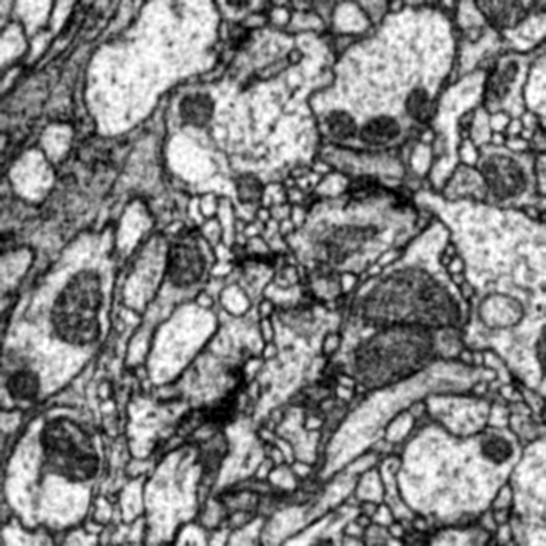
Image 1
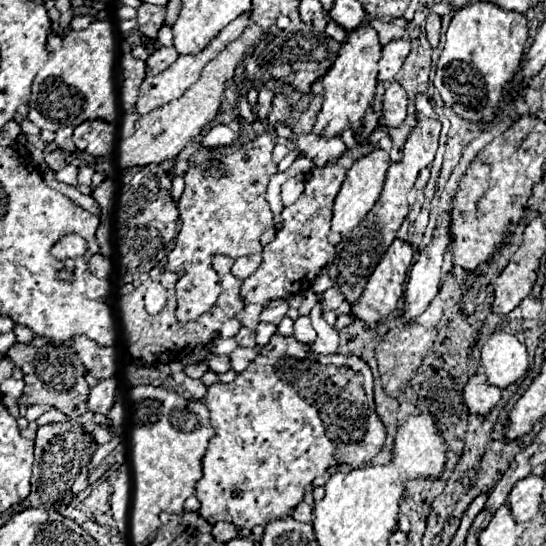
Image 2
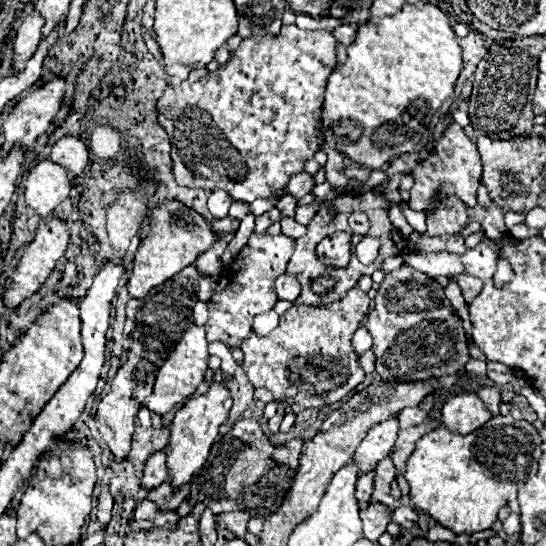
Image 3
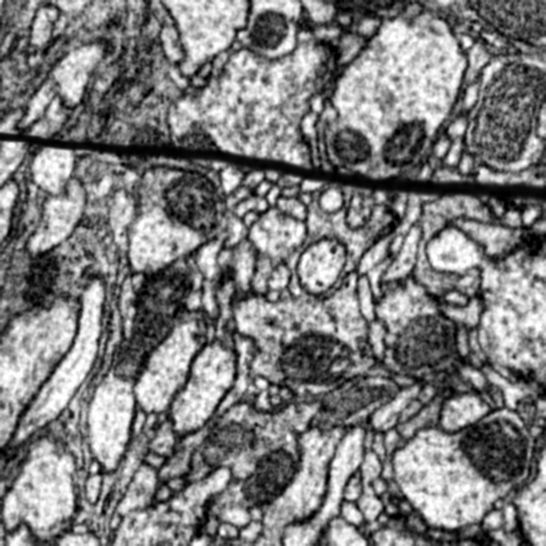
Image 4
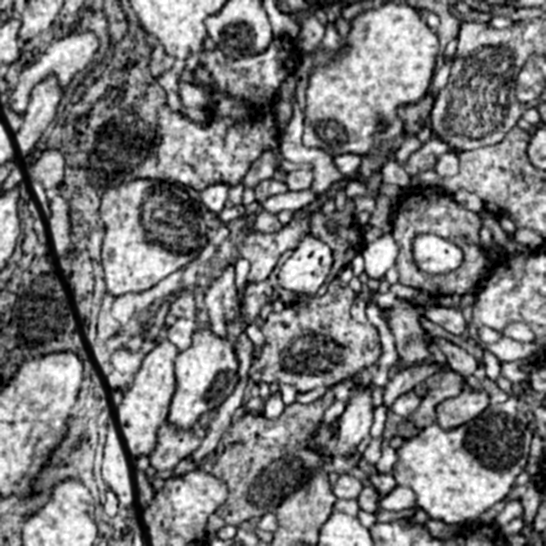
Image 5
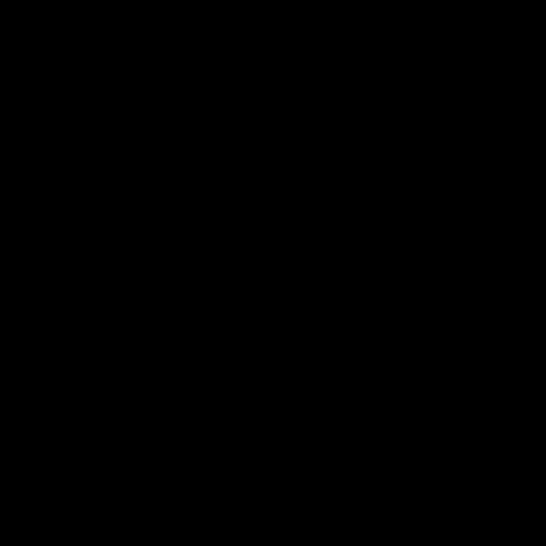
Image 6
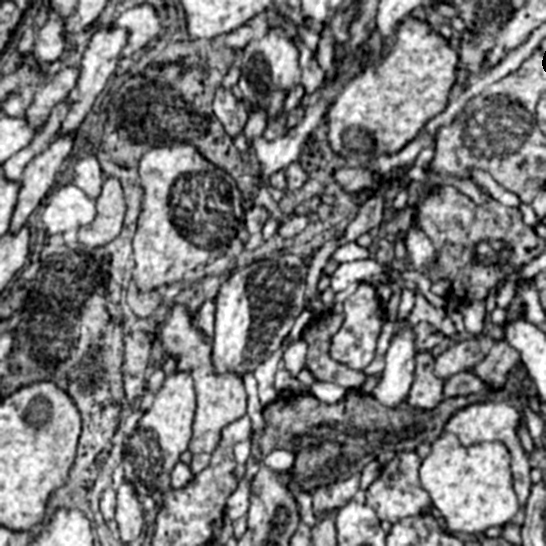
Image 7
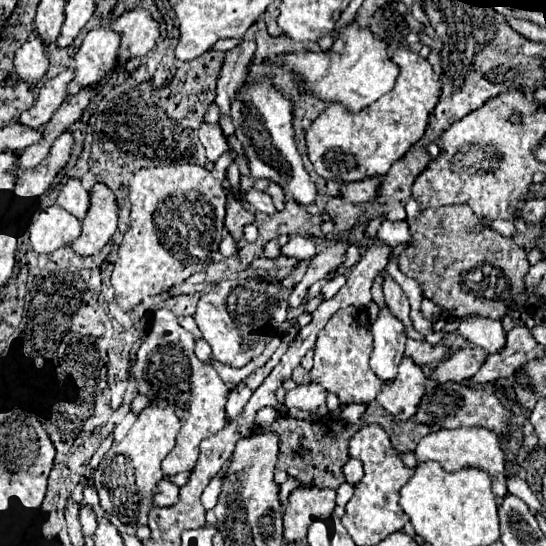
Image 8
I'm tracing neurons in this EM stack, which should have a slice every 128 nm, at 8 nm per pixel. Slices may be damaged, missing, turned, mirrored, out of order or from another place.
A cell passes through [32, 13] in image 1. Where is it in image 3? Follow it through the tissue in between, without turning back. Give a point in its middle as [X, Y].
[55, 8]

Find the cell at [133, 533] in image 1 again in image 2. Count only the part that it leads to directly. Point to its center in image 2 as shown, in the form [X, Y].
[388, 31]

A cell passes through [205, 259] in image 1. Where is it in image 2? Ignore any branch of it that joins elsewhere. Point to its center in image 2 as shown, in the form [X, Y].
[355, 256]

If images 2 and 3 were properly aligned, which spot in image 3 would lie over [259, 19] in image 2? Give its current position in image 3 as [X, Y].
[272, 527]

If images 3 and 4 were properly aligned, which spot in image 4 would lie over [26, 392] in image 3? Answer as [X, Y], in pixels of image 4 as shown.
[19, 366]

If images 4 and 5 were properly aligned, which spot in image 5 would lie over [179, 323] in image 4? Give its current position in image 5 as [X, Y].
[161, 341]

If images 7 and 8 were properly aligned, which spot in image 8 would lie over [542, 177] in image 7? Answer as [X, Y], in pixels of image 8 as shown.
[523, 201]

